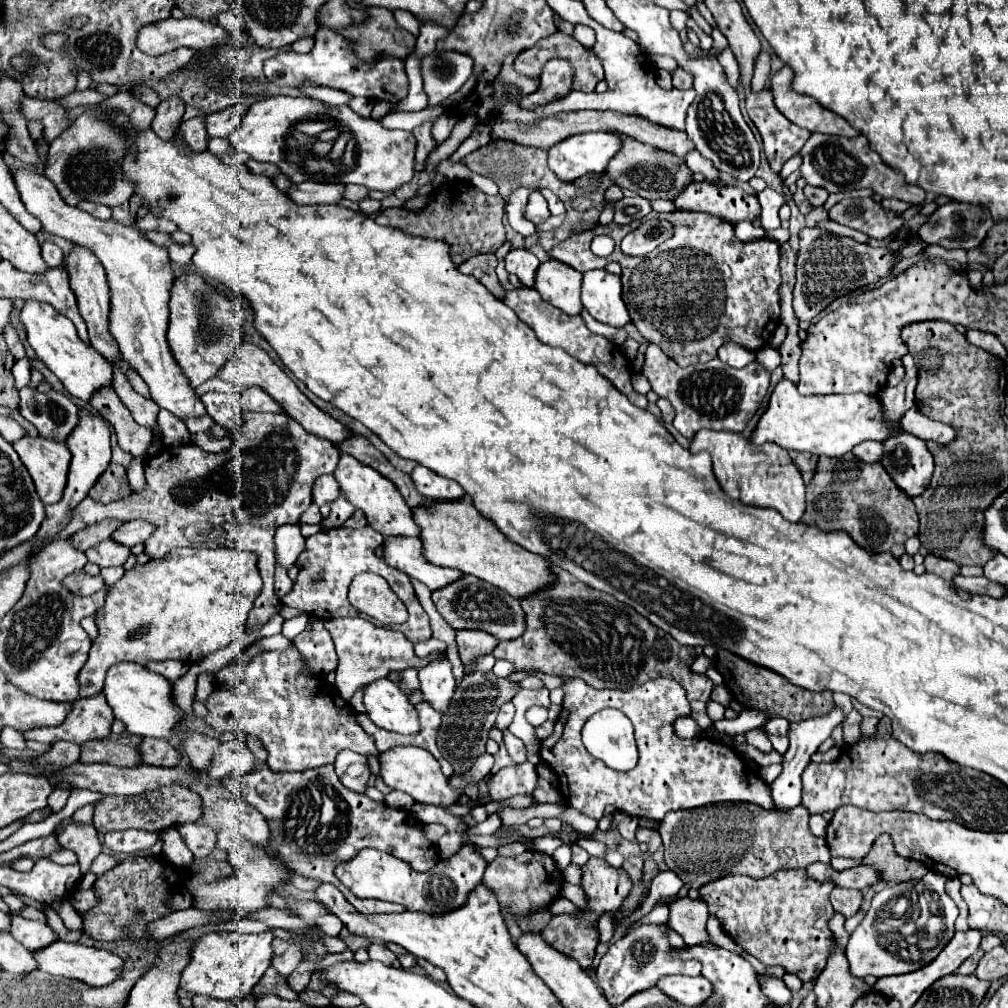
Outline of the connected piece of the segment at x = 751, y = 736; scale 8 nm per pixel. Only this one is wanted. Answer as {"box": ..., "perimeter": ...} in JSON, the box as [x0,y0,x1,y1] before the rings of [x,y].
{"box":[745,729,773,753],"perimeter":[[[751,729],[751,731],[747,731],[747,733],[745,733],[745,741],[747,741],[749,745],[755,745],[757,749],[761,749],[763,753],[773,751],[771,741],[765,737],[765,733],[763,733],[761,729]]]}

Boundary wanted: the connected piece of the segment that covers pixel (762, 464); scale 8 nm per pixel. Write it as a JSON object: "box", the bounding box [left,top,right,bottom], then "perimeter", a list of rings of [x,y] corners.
{"box":[691,429,805,521],"perimeter":[[[701,429],[693,439],[691,447],[693,453],[709,451],[713,459],[713,473],[721,485],[721,489],[747,505],[755,507],[773,507],[777,509],[787,521],[801,521],[803,509],[805,509],[805,483],[791,461],[789,453],[775,445],[751,445],[749,439],[745,439],[741,433],[731,431],[713,431],[713,429]]]}

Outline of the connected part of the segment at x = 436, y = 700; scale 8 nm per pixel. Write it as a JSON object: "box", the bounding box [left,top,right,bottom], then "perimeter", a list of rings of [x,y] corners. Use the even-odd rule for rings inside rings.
{"box":[419,655,455,715],"perimeter":[[[441,655],[437,657],[437,661],[431,661],[423,669],[419,669],[419,681],[421,681],[423,701],[429,703],[441,715],[445,715],[455,691],[455,679],[451,673],[449,659]]]}

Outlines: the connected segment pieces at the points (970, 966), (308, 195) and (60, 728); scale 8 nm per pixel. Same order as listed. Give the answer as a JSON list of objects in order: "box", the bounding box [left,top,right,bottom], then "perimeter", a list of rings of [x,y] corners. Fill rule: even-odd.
[{"box":[955,949,983,975],"perimeter":[[[979,949],[977,953],[973,953],[955,973],[959,973],[959,975],[969,975],[969,973],[975,973],[975,969],[977,969],[977,963],[979,963],[979,959],[983,957],[983,951]]]},{"box":[287,181,345,205],"perimeter":[[[307,181],[303,185],[291,185],[287,195],[297,205],[321,205],[321,203],[339,203],[343,199],[343,191],[345,185]]]},{"box":[25,695,115,743],"perimeter":[[[93,695],[87,699],[79,699],[73,703],[71,713],[57,727],[43,727],[25,733],[25,739],[41,741],[41,743],[57,743],[57,741],[73,741],[85,743],[91,739],[105,739],[111,733],[115,717],[111,707],[105,701],[105,695]]]}]

